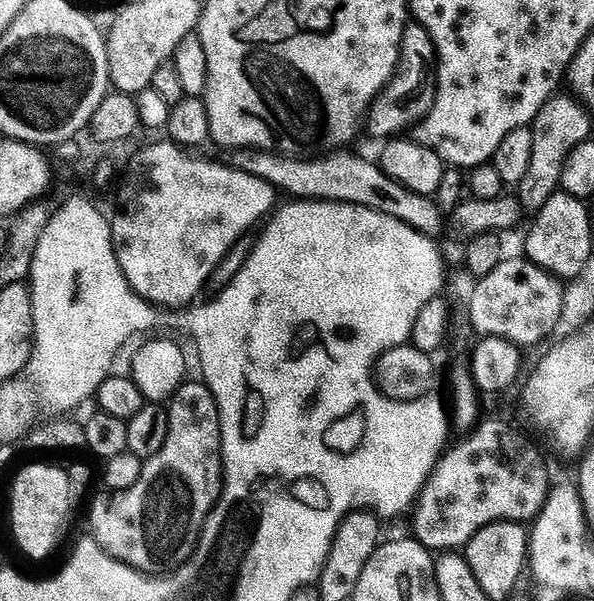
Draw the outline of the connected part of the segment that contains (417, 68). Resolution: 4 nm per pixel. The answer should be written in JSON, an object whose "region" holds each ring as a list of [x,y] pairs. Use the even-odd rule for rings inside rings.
{"region":[[[417,23],[407,24],[402,40],[402,58],[394,72],[392,80],[382,88],[382,93],[368,114],[368,133],[381,139],[398,139],[409,134],[415,125],[421,123],[432,111],[432,103],[436,103],[438,90],[438,56],[434,50],[431,36],[424,27]]]}

